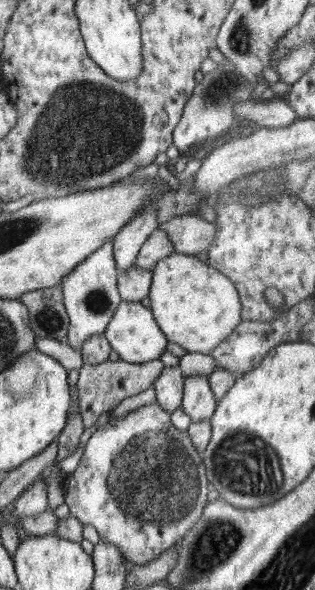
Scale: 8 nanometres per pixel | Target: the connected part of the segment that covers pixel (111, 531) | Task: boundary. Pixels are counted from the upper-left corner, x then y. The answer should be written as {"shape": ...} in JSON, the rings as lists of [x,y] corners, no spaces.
{"shape":[[[157,402],[142,406],[129,412],[125,417],[103,418],[102,424],[91,435],[77,469],[63,479],[64,502],[69,507],[70,515],[79,519],[84,525],[93,525],[103,542],[112,543],[119,547],[129,562],[145,565],[165,554],[179,539],[182,539],[200,518],[204,517],[205,506],[209,503],[209,491],[213,491],[213,484],[209,483],[208,467],[205,467],[205,457],[197,452],[187,431],[181,431],[173,426],[173,411],[162,408]]]}

